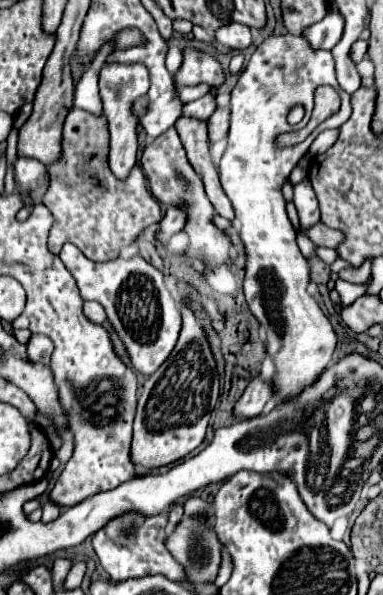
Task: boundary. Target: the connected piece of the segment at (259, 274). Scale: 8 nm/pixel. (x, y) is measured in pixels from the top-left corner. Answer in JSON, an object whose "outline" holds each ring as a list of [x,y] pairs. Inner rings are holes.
{"outline":[[[282,35],[268,37],[256,47],[248,65],[240,73],[238,85],[232,91],[232,115],[228,149],[220,161],[220,181],[234,205],[236,221],[240,227],[240,239],[246,251],[246,277],[244,295],[252,315],[258,319],[266,333],[266,353],[274,359],[274,393],[278,401],[298,397],[306,387],[314,385],[320,373],[328,367],[336,349],[336,333],[308,295],[308,261],[302,257],[296,245],[296,231],[286,215],[286,199],[282,185],[296,167],[296,163],[310,149],[316,135],[324,129],[340,127],[350,117],[350,95],[338,89],[342,107],[330,121],[314,129],[314,135],[306,137],[294,147],[276,147],[276,139],[282,133],[298,131],[306,123],[288,125],[288,107],[302,103],[306,109],[304,119],[310,119],[314,105],[314,91],[320,85],[336,87],[334,59],[330,51],[310,51],[302,36]],[[298,53],[308,53],[308,59]]]}

